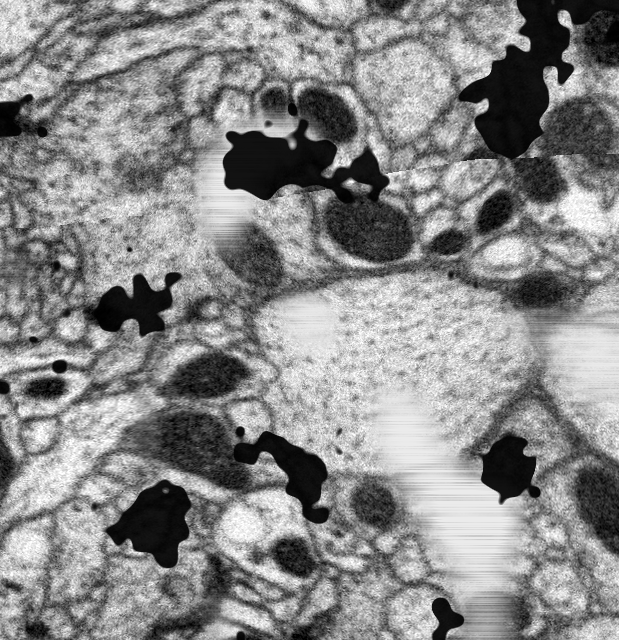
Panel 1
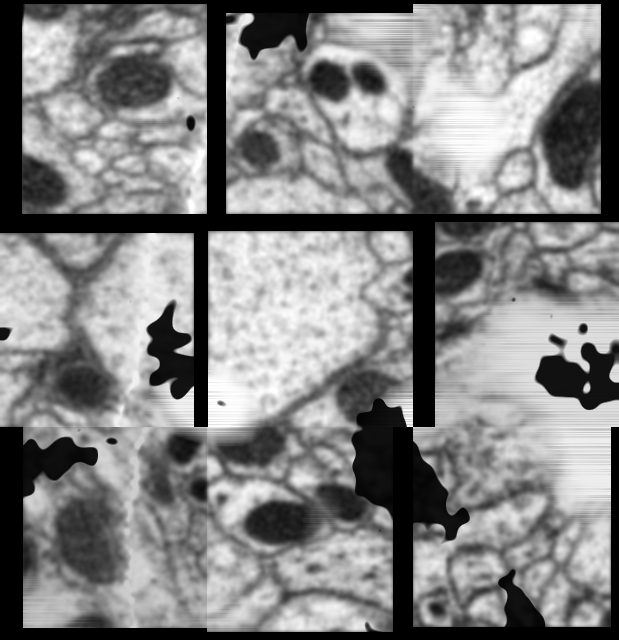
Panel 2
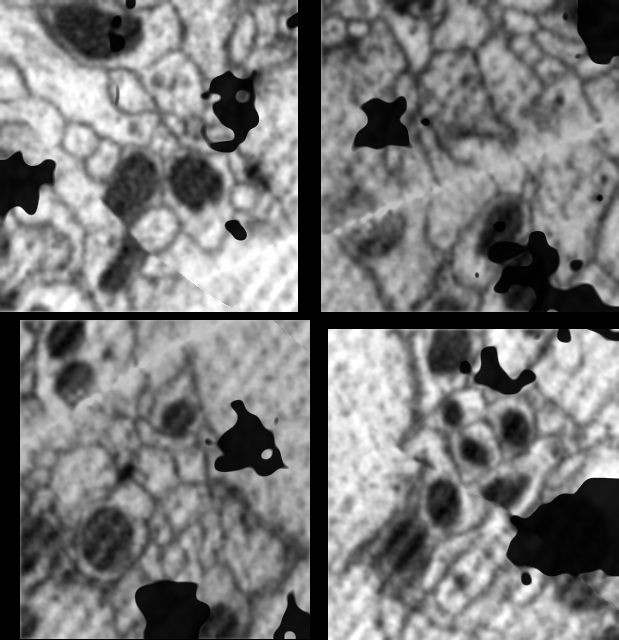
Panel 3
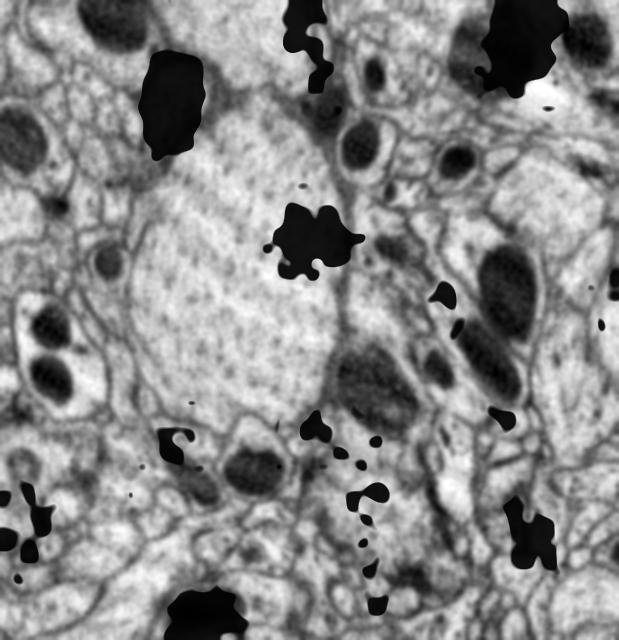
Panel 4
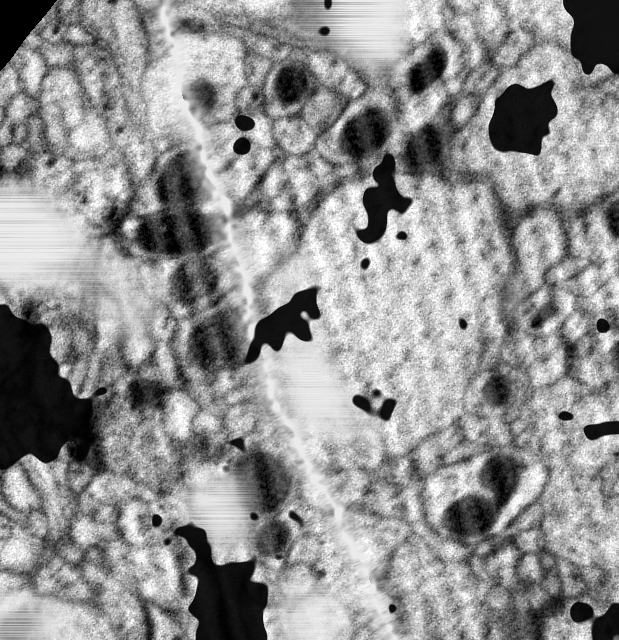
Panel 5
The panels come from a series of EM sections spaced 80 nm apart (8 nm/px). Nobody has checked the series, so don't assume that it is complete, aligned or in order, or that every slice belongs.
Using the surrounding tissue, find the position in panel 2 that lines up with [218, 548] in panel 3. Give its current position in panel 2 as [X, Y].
[121, 188]

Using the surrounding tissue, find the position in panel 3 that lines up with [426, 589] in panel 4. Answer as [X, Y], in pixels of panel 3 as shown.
[358, 44]

